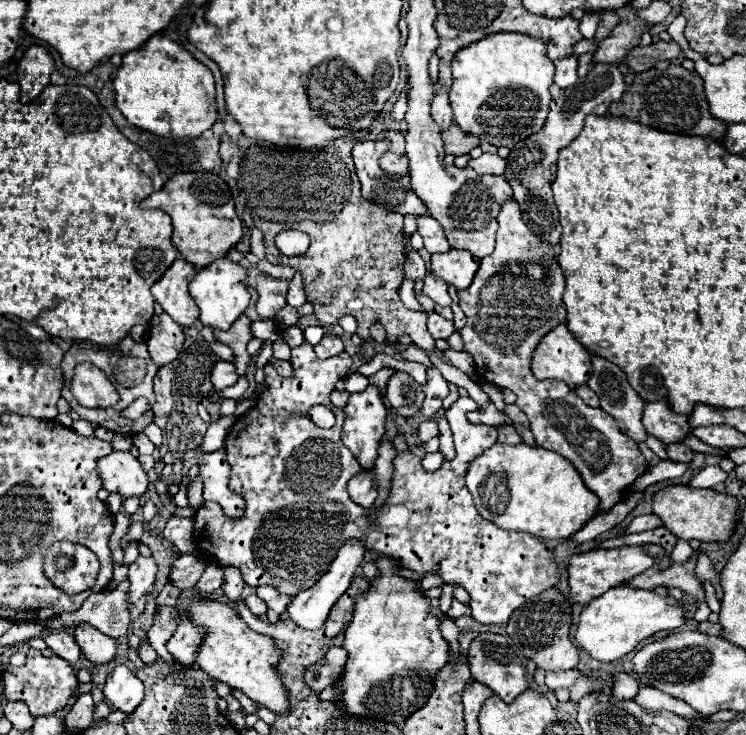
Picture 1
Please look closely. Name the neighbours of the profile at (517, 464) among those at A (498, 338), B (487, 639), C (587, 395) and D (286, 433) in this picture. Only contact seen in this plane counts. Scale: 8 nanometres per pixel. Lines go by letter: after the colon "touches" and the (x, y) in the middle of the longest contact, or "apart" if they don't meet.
A: touches (575, 468)
B: apart
C: apart
D: touches (479, 512)

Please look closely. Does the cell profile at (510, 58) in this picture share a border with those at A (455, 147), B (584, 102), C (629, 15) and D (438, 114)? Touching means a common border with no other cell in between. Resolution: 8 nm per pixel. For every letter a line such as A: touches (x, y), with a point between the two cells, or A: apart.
A: touches (467, 132)
B: touches (538, 130)
C: apart
D: touches (450, 106)

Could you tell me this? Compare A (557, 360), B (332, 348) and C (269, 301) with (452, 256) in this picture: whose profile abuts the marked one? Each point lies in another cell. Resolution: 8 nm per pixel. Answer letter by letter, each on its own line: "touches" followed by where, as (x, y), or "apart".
A: apart
B: apart
C: apart

